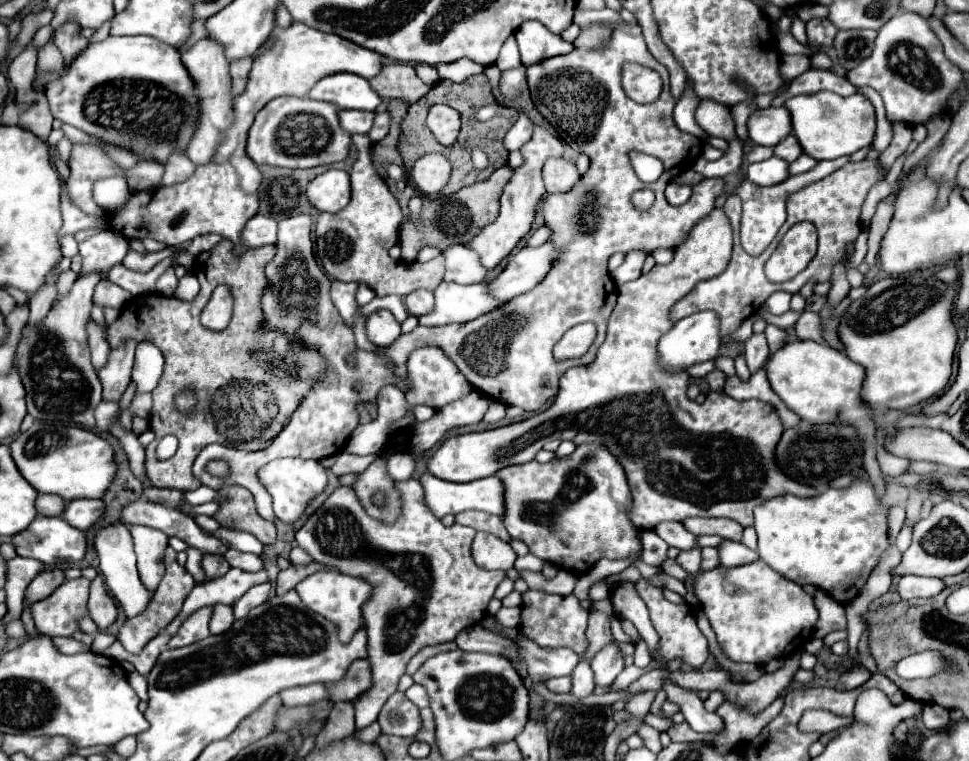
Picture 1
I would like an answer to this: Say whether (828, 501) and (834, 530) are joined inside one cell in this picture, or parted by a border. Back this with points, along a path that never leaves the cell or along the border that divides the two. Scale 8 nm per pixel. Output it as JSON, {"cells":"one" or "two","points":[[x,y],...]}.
{"cells":"one","points":[[830,514]]}

